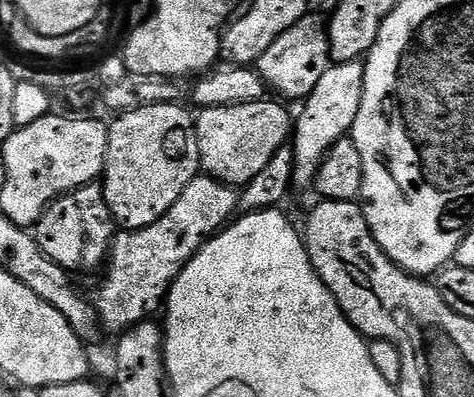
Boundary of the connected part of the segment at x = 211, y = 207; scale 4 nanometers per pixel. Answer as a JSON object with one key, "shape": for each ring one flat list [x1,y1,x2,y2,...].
{"shape":[[197,174,162,218,141,228,117,231,103,269,104,281,94,295,102,324,104,320,106,327,124,330,151,317,152,311,165,303,172,283,196,251,225,227,237,212,238,192,233,185,217,176]]}

